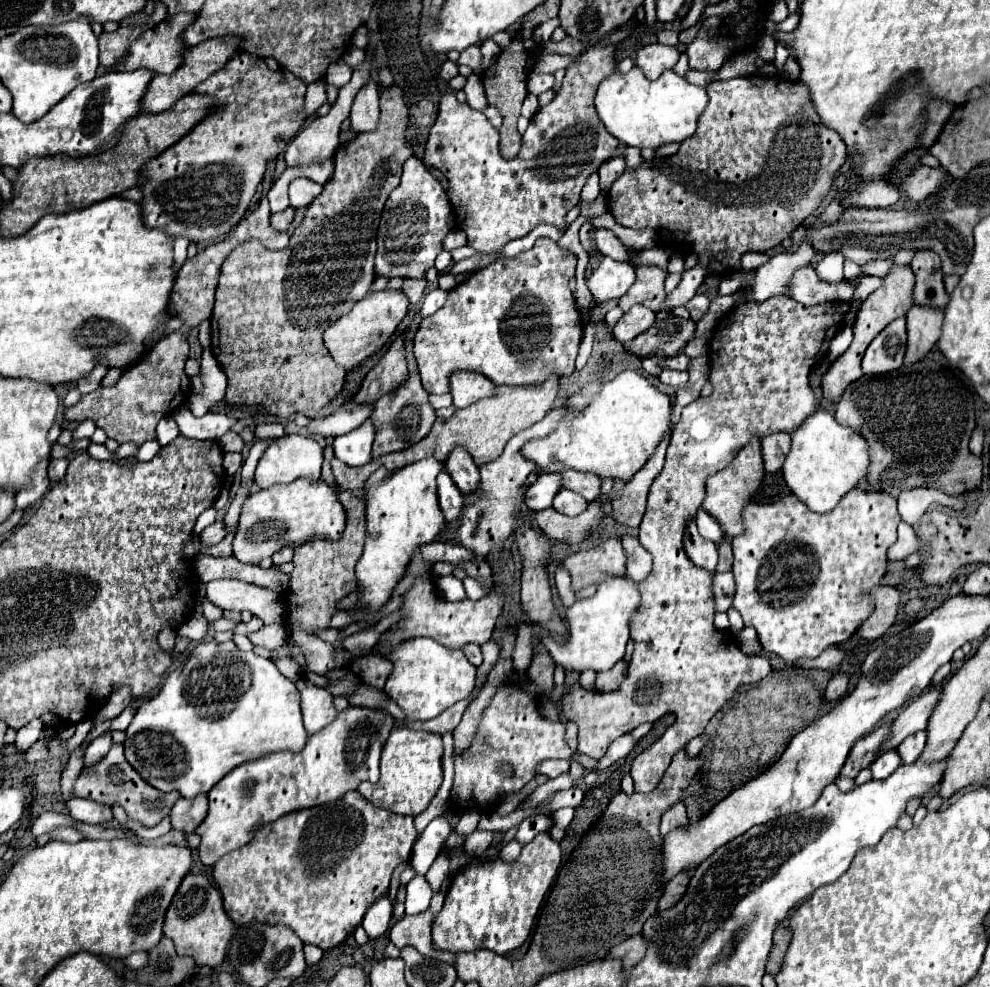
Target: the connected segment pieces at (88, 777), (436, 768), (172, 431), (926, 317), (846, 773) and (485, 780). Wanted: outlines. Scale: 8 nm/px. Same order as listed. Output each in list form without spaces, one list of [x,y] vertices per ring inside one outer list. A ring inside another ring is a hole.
[[[119,743],[111,745],[105,759],[97,761],[93,767],[83,767],[81,769],[81,773],[79,773],[79,777],[73,785],[73,795],[83,797],[83,799],[93,799],[93,801],[103,803],[107,807],[121,805],[131,819],[143,823],[145,827],[155,827],[163,817],[169,815],[173,803],[179,799],[177,791],[161,793],[155,787],[151,787],[149,783],[145,783],[139,777],[139,773],[127,763],[127,759],[123,755],[123,745],[119,745]]]
[[[395,725],[381,753],[381,779],[377,783],[361,783],[359,793],[381,809],[393,809],[399,815],[419,815],[435,797],[443,781],[443,743],[439,735],[429,731],[413,731],[405,725]]]
[[[171,415],[163,417],[163,419],[157,423],[157,441],[159,441],[161,445],[171,443],[177,433],[179,433],[179,429],[177,429],[177,423],[173,421]]]
[[[913,305],[907,313],[907,353],[905,363],[915,363],[931,351],[937,343],[943,323],[943,311],[939,307]]]
[[[883,723],[879,729],[869,733],[867,737],[859,739],[853,749],[849,751],[849,757],[839,773],[839,777],[857,777],[857,773],[873,763],[873,751],[877,751],[877,743],[881,743],[881,735],[885,735],[885,727],[889,723]]]
[[[511,683],[499,685],[495,697],[479,719],[471,745],[463,751],[453,751],[455,779],[451,787],[451,803],[459,809],[489,809],[501,797],[517,793],[525,783],[529,783],[541,761],[571,759],[571,755],[573,751],[565,741],[565,725],[561,721],[545,719],[537,709],[535,697],[523,689]],[[503,761],[513,765],[511,779],[501,777],[497,771]]]

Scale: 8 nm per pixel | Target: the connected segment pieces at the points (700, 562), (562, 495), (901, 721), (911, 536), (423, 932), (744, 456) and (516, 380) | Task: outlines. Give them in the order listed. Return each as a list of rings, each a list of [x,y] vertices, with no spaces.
[[[689,519],[683,535],[683,547],[687,557],[697,565],[707,571],[715,571],[717,565],[717,545],[713,541],[707,541],[699,535],[695,521]]]
[[[563,487],[557,493],[557,499],[553,501],[553,507],[563,515],[579,515],[581,511],[585,511],[587,501],[581,495],[577,495],[575,491],[569,491],[569,489]]]
[[[931,689],[929,693],[923,693],[919,699],[915,699],[913,703],[909,703],[905,707],[905,711],[901,711],[893,721],[891,721],[891,729],[887,733],[887,737],[883,739],[877,755],[889,751],[889,749],[897,749],[897,745],[907,737],[917,733],[919,729],[927,727],[927,719],[935,707],[939,699],[939,689]]]
[[[899,523],[899,537],[897,541],[887,549],[887,559],[897,561],[907,555],[911,555],[917,549],[917,535],[913,533],[913,527],[907,523]]]
[[[429,911],[423,913],[423,917],[403,917],[401,921],[397,921],[389,933],[391,943],[395,943],[399,949],[411,945],[415,947],[421,955],[431,957],[431,959],[441,959],[447,963],[455,961],[455,953],[449,951],[439,951],[433,947],[431,941],[431,917]]]
[[[753,437],[735,457],[733,461],[721,469],[719,473],[711,475],[705,481],[705,491],[707,497],[703,501],[703,509],[709,511],[715,519],[719,519],[723,523],[723,531],[733,537],[741,533],[741,507],[745,507],[745,503],[749,503],[751,495],[757,491],[757,487],[763,481],[763,459],[761,459],[761,443],[757,437]]]
[[[541,237],[529,251],[515,259],[497,259],[453,287],[445,305],[421,323],[413,339],[415,359],[425,391],[447,393],[447,377],[457,369],[481,373],[495,385],[533,385],[553,373],[571,375],[575,371],[575,357],[583,333],[583,323],[579,325],[579,313],[569,289],[575,269],[577,257],[573,253],[567,253],[549,237]]]

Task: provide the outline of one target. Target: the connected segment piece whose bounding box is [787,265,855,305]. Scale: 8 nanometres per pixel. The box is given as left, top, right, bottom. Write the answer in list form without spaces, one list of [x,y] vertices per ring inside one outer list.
[[[811,265],[801,267],[793,273],[789,285],[789,295],[803,305],[817,305],[825,301],[849,301],[853,297],[853,285],[849,281],[829,285],[823,283]]]

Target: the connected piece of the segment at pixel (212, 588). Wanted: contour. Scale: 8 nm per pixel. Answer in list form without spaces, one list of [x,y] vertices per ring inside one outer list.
[[[217,579],[207,583],[207,601],[219,609],[243,611],[249,609],[265,625],[281,623],[285,619],[285,607],[281,607],[279,595],[275,591],[241,583],[235,579]]]

